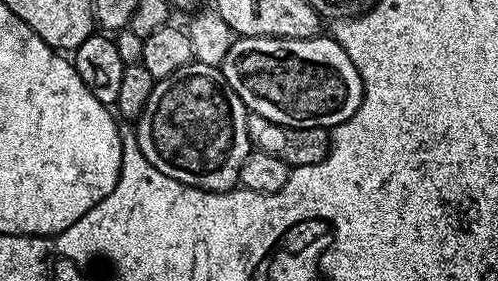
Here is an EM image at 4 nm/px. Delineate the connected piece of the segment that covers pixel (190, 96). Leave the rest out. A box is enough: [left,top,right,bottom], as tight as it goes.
[135,61,251,191]

